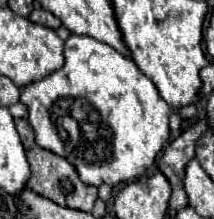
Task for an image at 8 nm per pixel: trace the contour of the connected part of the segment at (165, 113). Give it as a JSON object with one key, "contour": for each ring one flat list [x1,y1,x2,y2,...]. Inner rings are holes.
{"contour":[[71,34,65,40,63,68,23,86,21,102,29,110,29,124,35,130,35,142,41,148,67,158,77,168,81,180,91,186,119,186,141,176,155,162,159,150,169,138,171,106,159,96,155,84,139,72,133,60,91,36],[65,98,87,100,111,132,111,136,107,136,109,140,99,138,95,144,67,142,55,122,55,104]]}

